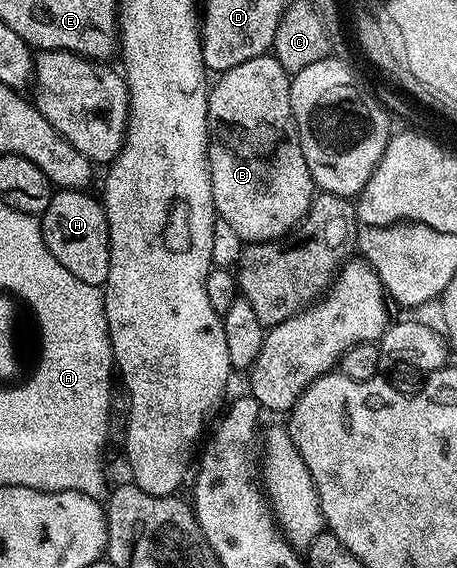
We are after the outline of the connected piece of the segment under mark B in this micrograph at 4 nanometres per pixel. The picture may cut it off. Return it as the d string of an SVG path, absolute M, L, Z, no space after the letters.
M264 55L257 59L249 59L249 63L240 63L229 71L218 74L214 78L207 94L207 162L211 168L211 186L213 187L213 203L216 214L243 240L243 243L258 243L260 241L274 241L280 237L287 236L311 209L311 203L317 193L317 186L311 177L309 167L305 163L305 155L301 151L299 132L293 119L293 107L289 103L289 91L291 90L291 77L277 63L273 55Z

